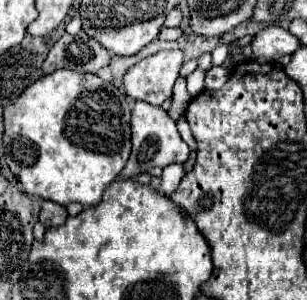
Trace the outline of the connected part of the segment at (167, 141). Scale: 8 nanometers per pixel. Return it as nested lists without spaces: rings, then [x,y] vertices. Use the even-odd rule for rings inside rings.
[[[136,101],[132,107],[132,153],[124,173],[120,177],[134,177],[138,173],[146,173],[152,167],[166,167],[170,163],[184,163],[190,155],[188,145],[182,141],[174,119],[166,109],[158,105],[150,105],[146,101]]]

